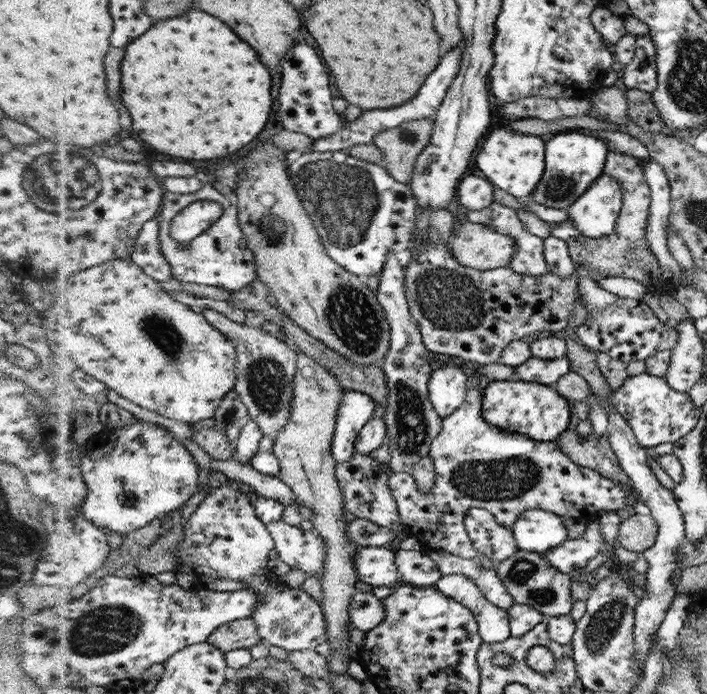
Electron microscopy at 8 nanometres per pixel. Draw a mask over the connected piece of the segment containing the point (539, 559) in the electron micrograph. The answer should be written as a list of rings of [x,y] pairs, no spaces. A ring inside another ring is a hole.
[[[519,548],[516,553],[498,565],[496,572],[507,587],[508,593],[514,597],[516,604],[530,606],[545,618],[564,617],[571,612],[575,602],[570,591],[572,580],[568,574],[563,574],[554,565],[550,565],[540,553]]]

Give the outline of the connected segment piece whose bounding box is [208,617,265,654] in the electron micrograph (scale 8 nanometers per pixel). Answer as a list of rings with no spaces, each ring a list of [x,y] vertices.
[[[252,617],[226,624],[212,635],[208,642],[218,646],[226,654],[234,650],[250,649],[265,642],[257,621]]]

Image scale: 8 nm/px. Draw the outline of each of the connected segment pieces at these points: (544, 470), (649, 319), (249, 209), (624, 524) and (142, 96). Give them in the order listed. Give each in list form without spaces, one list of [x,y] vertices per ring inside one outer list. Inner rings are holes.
[[[470,388],[461,408],[443,418],[440,432],[433,438],[429,448],[429,456],[436,471],[430,492],[420,492],[411,473],[391,473],[388,477],[388,488],[396,500],[401,523],[411,538],[419,538],[424,545],[435,550],[474,559],[476,548],[465,526],[465,515],[474,507],[492,511],[494,519],[500,525],[512,528],[518,517],[530,509],[550,511],[563,518],[574,516],[578,522],[586,524],[592,523],[604,511],[624,510],[633,505],[633,494],[629,494],[625,486],[591,467],[570,460],[569,455],[558,448],[556,439],[548,442],[535,441],[524,434],[502,430],[486,421],[482,414],[482,392],[483,390]]]
[[[620,298],[606,309],[588,312],[583,324],[576,328],[580,342],[593,352],[602,352],[612,358],[629,363],[631,360],[646,360],[662,350],[671,350],[678,341],[676,324],[660,322],[646,304],[632,306],[629,298]]]
[[[268,140],[258,150],[250,152],[250,156],[238,159],[238,162],[247,162],[247,168],[243,173],[243,181],[235,189],[235,201],[240,206],[240,222],[247,238],[249,246],[254,249],[258,259],[258,274],[260,280],[268,283],[277,298],[279,306],[301,328],[354,364],[381,364],[389,349],[391,328],[386,318],[384,308],[377,300],[377,293],[368,289],[365,279],[347,271],[325,249],[321,243],[317,228],[302,202],[298,188],[292,182],[288,160],[285,150]]]
[[[635,512],[620,522],[618,540],[624,548],[643,553],[654,545],[659,528],[657,519],[648,512]]]
[[[198,6],[192,8],[190,12],[182,14],[182,16],[158,21],[148,34],[144,34],[142,38],[138,38],[136,42],[132,42],[128,46],[128,56],[124,60],[124,104],[128,106],[128,110],[134,116],[136,132],[140,132],[142,138],[146,142],[150,142],[156,150],[166,152],[170,156],[178,156],[178,158],[190,158],[190,160],[210,160],[214,156],[216,158],[224,158],[228,154],[234,154],[234,152],[246,148],[254,140],[258,140],[260,134],[266,130],[270,118],[273,117],[274,94],[272,94],[272,90],[274,90],[274,74],[270,72],[270,67],[260,60],[258,50],[252,44],[248,44],[246,40],[242,40],[234,32],[234,28],[230,28],[224,20],[220,20],[217,15],[214,16],[209,12],[203,11]]]

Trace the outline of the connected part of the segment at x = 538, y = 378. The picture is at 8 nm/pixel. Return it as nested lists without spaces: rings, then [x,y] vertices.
[[[567,356],[557,359],[530,357],[514,369],[519,375],[519,381],[538,382],[544,386],[554,386],[571,370]]]

